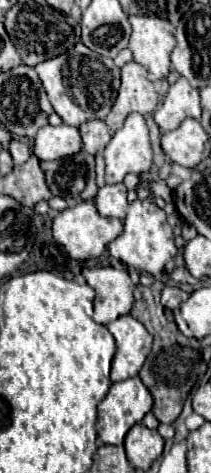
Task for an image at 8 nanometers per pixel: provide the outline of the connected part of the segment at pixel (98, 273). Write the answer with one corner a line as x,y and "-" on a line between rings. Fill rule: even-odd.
112,266
83,268
82,275
96,290
94,322
106,326
118,316
130,314
134,304
134,284
126,270
116,270

